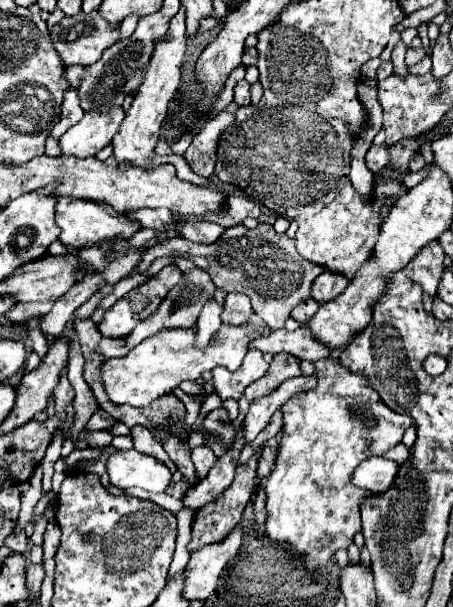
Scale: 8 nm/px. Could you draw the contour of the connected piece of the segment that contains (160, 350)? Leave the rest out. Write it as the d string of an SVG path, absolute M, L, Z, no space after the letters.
M252 314L250 320L242 326L230 326L230 324L222 324L220 330L212 336L210 344L206 348L198 348L196 346L196 330L194 328L168 328L168 330L160 330L158 334L146 338L144 342L140 342L134 350L130 350L124 358L112 358L106 360L102 364L102 380L104 380L104 388L110 396L110 400L114 400L114 404L130 404L130 406L148 406L150 402L154 402L158 396L172 392L180 382L184 380L198 380L204 372L210 372L216 366L224 366L228 370L238 370L246 352L250 350L250 344L260 338L260 336L268 336L272 330L266 326L266 322L258 316Z

